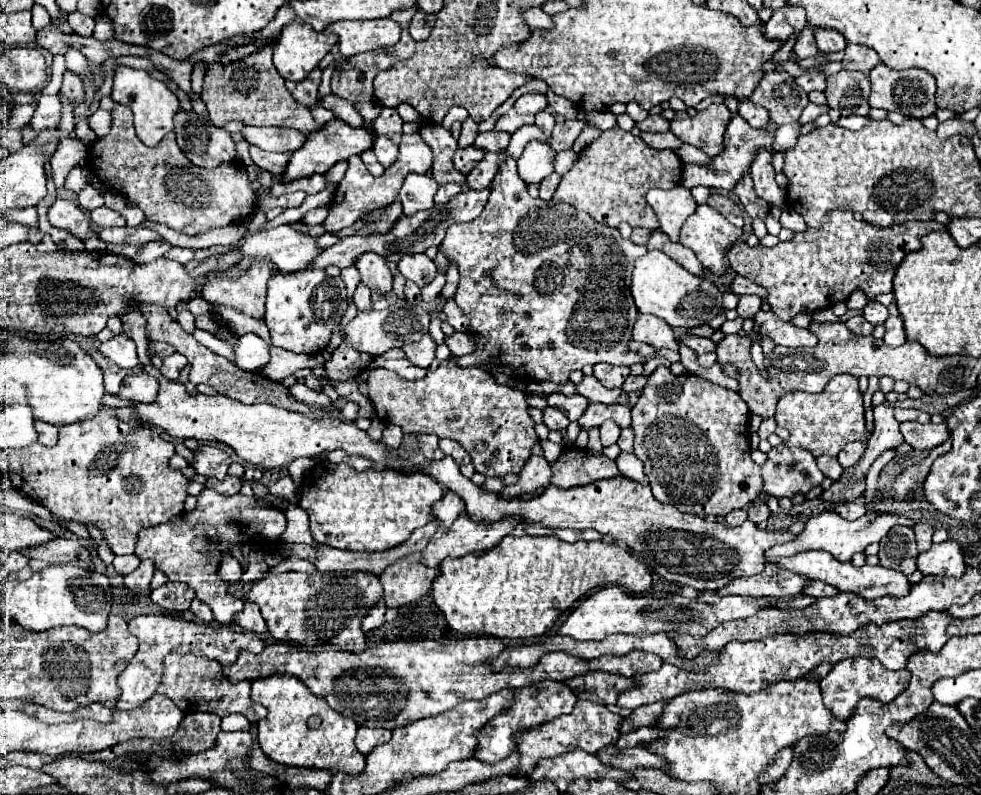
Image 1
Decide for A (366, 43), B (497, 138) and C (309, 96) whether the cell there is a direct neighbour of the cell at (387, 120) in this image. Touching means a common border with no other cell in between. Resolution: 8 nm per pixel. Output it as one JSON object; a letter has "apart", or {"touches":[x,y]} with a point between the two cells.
{"A":"apart","B":"apart","C":"apart"}

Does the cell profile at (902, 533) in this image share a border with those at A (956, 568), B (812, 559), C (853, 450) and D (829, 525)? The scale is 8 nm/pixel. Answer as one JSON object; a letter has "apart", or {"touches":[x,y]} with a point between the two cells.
{"A":{"touches":[915,562]},"B":{"touches":[893,569]},"C":"apart","D":{"touches":[892,527]}}

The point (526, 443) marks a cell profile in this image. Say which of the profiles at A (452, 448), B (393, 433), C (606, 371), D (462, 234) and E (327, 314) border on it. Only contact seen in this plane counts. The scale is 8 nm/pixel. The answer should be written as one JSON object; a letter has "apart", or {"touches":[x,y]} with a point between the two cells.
{"A":{"touches":[460,444]},"B":{"touches":[398,426]},"C":"apart","D":{"touches":[474,366]},"E":"apart"}

